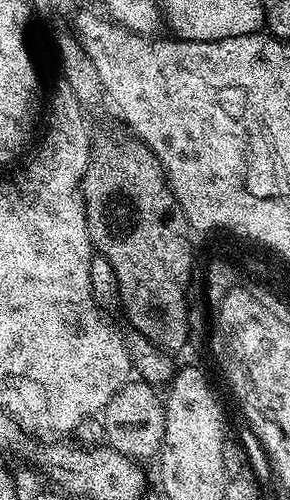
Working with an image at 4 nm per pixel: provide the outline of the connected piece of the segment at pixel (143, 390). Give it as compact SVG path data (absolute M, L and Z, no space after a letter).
M141 378L131 379L108 402L108 406L102 409L100 419L106 431L106 444L115 448L120 454L139 462L153 461L162 450L162 439L164 438L164 426L166 425L166 405L163 397L158 396L159 389L153 384L146 383Z

